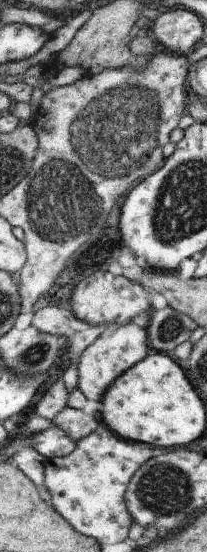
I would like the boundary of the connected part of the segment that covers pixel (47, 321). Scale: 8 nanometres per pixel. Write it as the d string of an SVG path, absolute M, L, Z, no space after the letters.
M55 305L43 307L34 313L32 325L45 333L65 337L69 341L69 353L71 353L71 367L65 373L65 387L79 389L79 367L80 357L87 347L93 345L98 340L99 335L109 327L109 325L91 325L87 321L77 318L72 311L59 309Z

